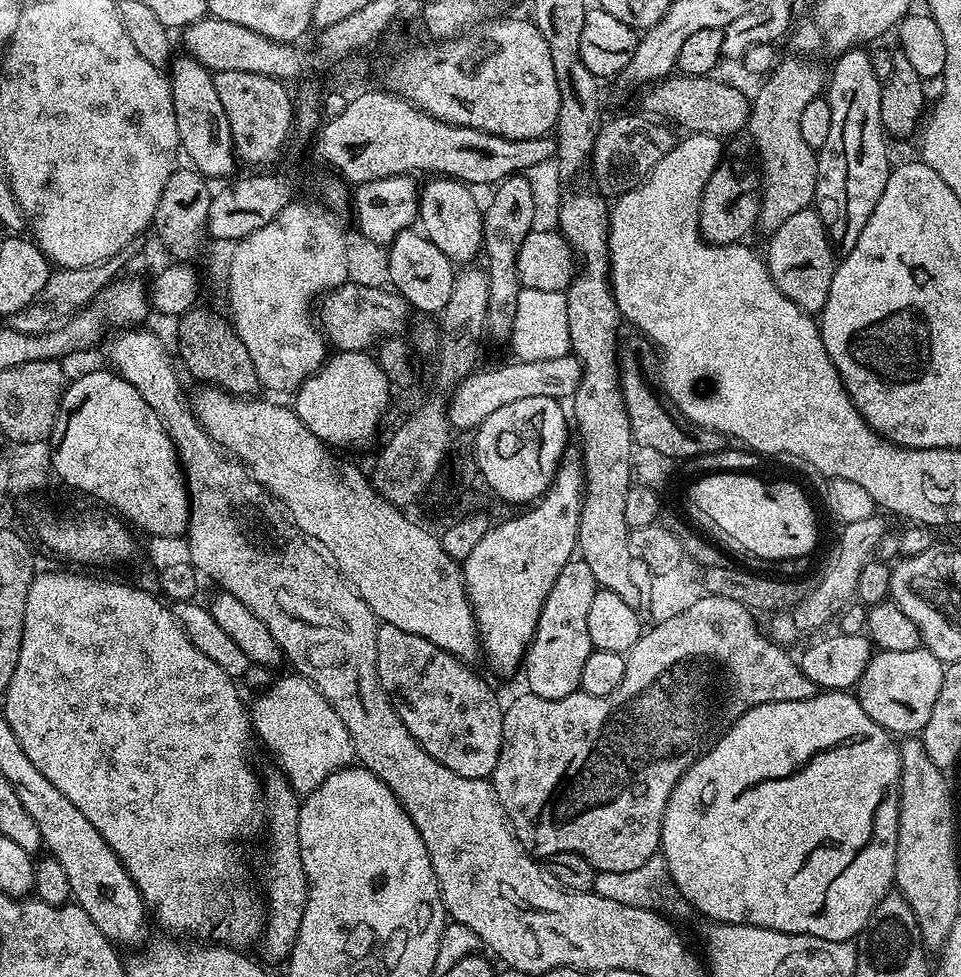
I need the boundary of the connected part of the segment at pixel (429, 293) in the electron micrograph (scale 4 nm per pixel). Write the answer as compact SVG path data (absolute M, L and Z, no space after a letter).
M409 230L398 234L398 238L387 251L391 287L404 297L409 309L416 311L417 308L418 311L424 312L420 314L439 314L446 306L446 301L450 299L450 290L454 290L457 269L454 267L453 260L446 258L446 254L442 254L442 250L438 250L438 246L434 246L434 242L430 242L420 230Z

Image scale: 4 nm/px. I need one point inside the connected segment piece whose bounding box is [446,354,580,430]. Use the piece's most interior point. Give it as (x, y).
(477, 396)

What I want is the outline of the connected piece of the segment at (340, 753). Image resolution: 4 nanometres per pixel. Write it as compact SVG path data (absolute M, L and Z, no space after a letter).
M299 674L284 676L256 701L251 701L250 715L255 735L260 736L280 755L292 789L301 797L311 794L326 782L330 774L353 763L356 747L334 706L322 693Z

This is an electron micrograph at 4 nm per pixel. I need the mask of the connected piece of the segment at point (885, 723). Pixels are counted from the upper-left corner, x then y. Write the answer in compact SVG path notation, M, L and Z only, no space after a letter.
M923 646L914 650L877 651L855 686L855 698L878 726L893 734L901 732L901 737L911 737L923 732L926 722L930 722L930 710L934 710L938 690L942 690L944 666L943 660Z

